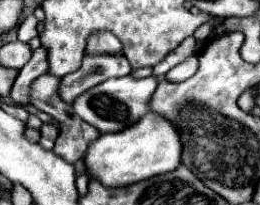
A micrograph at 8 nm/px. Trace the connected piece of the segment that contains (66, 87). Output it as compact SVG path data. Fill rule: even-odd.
M85 53L81 67L75 73L65 75L59 85L59 95L65 103L73 103L75 97L83 95L85 91L93 89L95 85L111 79L123 77L131 73L131 65L125 55L109 55L109 53Z

